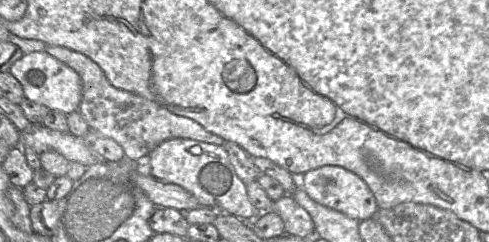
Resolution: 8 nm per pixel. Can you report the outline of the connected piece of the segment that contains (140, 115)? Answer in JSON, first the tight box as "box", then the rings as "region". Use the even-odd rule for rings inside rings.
{"box":[44,45,224,162],"region":[[[47,45],[44,51],[78,73],[82,82],[78,111],[90,130],[113,139],[122,147],[125,160],[143,162],[156,146],[175,138],[224,145],[224,139],[210,133],[194,120],[173,114],[151,100],[114,87],[101,68],[87,56],[61,46]]]}

